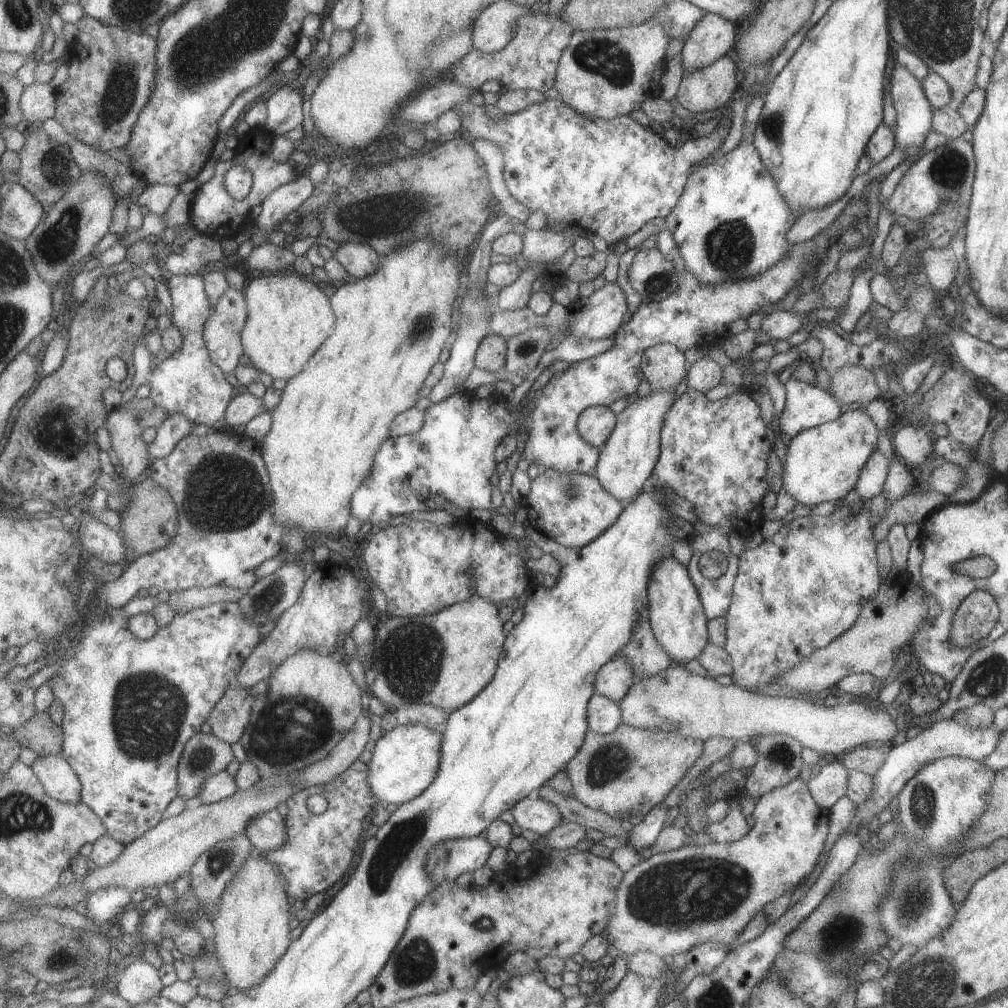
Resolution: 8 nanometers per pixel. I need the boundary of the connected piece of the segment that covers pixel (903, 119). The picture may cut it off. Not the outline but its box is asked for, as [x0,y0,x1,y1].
[889,64,932,155]

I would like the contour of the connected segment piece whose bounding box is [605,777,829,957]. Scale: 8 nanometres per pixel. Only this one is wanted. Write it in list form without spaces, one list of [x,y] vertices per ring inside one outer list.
[[[800,777],[791,780],[782,788],[775,788],[772,792],[764,793],[755,806],[753,811],[755,818],[754,828],[749,830],[742,838],[733,843],[712,843],[708,845],[682,845],[673,851],[663,853],[647,854],[644,860],[631,868],[625,873],[625,878],[621,882],[620,889],[617,890],[617,906],[613,910],[613,916],[610,917],[609,926],[606,930],[606,938],[612,946],[615,946],[623,952],[624,955],[633,955],[640,951],[652,951],[658,956],[674,956],[675,954],[686,954],[693,946],[712,941],[722,943],[732,947],[735,945],[739,935],[744,932],[746,924],[764,910],[764,906],[772,900],[776,900],[783,894],[793,894],[800,882],[804,878],[808,879],[809,874],[814,870],[814,866],[818,864],[820,856],[824,850],[824,841],[829,830],[828,813],[816,804],[811,795],[809,786],[806,785]]]

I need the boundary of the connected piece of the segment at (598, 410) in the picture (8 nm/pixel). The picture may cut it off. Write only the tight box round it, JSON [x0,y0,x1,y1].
[578,405,617,449]

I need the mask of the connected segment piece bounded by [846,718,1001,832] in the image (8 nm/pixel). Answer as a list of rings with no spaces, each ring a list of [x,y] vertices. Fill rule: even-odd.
[[[953,718],[936,721],[928,728],[917,729],[887,750],[886,762],[873,777],[874,790],[870,798],[857,806],[855,819],[848,825],[846,831],[858,830],[859,824],[869,822],[888,807],[890,800],[897,796],[899,790],[908,782],[924,765],[934,759],[944,757],[966,757],[969,759],[984,760],[990,756],[998,746],[1001,733],[993,725],[989,727],[971,727],[956,722]]]

